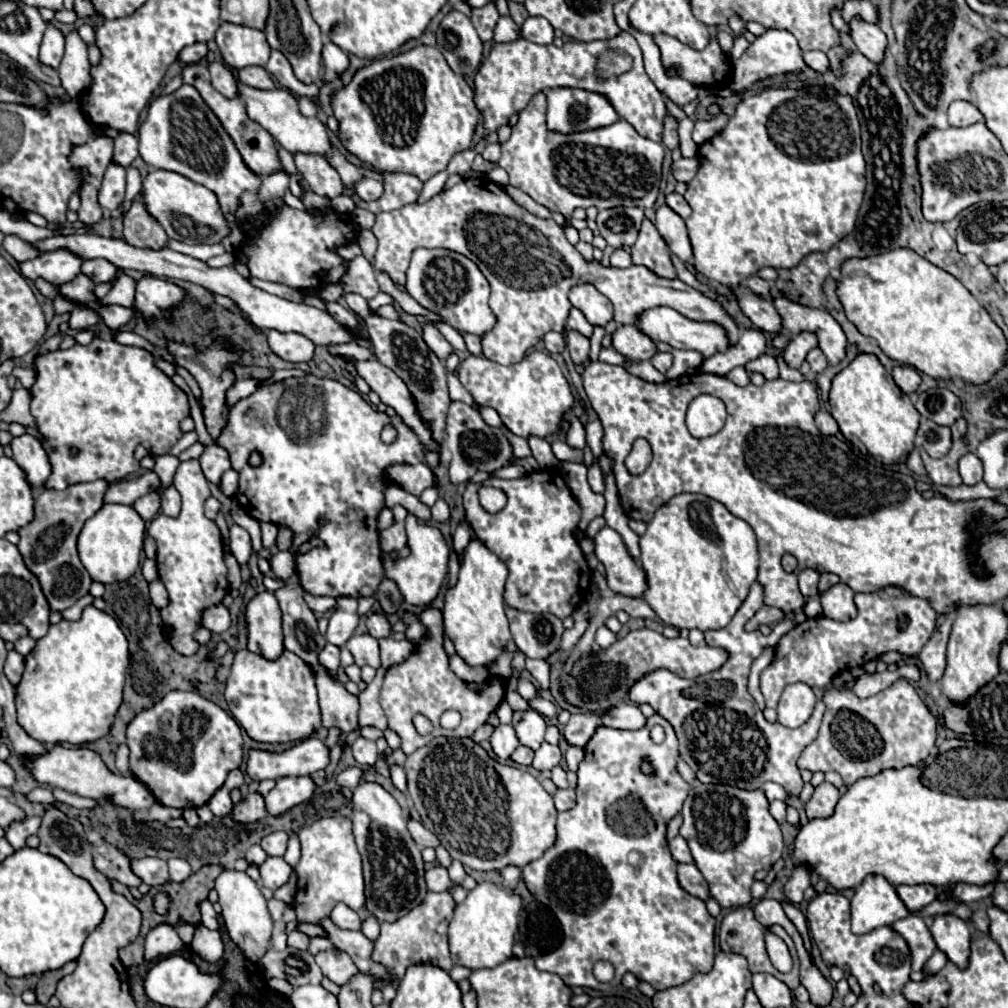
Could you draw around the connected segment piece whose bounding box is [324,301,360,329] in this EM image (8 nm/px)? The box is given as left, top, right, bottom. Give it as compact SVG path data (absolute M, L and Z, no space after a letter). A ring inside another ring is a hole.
M324 301L324 307L326 307L326 311L328 311L336 321L340 321L340 325L352 327L352 329L360 329L360 323L358 323L356 315L354 315L350 309L344 309L342 305L338 305L338 303L328 303L328 301Z

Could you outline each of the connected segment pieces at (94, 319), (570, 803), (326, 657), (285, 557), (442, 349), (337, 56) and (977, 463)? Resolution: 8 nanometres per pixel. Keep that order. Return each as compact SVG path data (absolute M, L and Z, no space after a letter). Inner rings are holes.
M78 305L78 307L74 307L74 309L70 311L68 325L70 325L70 329L84 331L84 329L90 329L92 325L96 325L98 321L100 321L100 319L98 319L98 315L96 315L92 309Z
M558 789L556 795L554 795L554 803L556 803L556 809L558 811L568 811L574 807L576 803L576 791L574 789Z
M326 645L320 653L320 663L326 667L326 669L332 669L336 671L340 667L340 649L336 645Z
M278 551L272 557L270 565L272 565L272 571L276 573L276 577L282 581L294 573L294 557L290 551Z
M424 325L424 327L422 327L422 337L424 337L426 345L438 355L440 361L446 361L448 355L454 353L454 347L444 339L444 335L442 335L436 327L432 327L432 325Z
M334 43L324 45L322 61L324 61L324 75L322 75L324 81L338 77L348 67L348 55L342 49L338 49Z
M974 453L964 455L958 463L958 469L964 485L976 485L978 481L982 481L982 461Z

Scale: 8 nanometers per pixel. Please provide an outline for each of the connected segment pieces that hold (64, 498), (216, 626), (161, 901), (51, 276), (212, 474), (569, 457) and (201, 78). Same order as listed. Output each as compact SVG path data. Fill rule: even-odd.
M100 479L94 483L70 485L64 491L44 489L40 495L36 495L34 519L26 527L18 529L18 535L20 535L18 551L22 555L24 565L40 581L40 587L50 605L50 611L64 611L72 607L80 597L88 593L92 585L88 571L78 559L76 539L84 521L90 519L104 505L102 497L104 497L106 487L108 483Z
M214 605L204 611L202 625L212 633L224 633L230 627L230 623L232 623L232 617L224 605Z
M158 891L158 893L154 895L154 911L156 911L156 913L160 913L160 915L168 913L168 907L170 907L170 903L172 903L172 897L170 897L168 893L164 893L164 891Z
M54 249L52 253L42 253L32 261L18 263L20 273L30 281L44 277L54 287L72 281L80 273L80 265L80 257L76 257L76 253L68 253L68 249Z
M212 445L212 447L206 447L202 457L200 457L200 465L202 465L202 471L204 471L204 477L214 483L214 485L220 485L220 479L222 479L222 473L230 469L230 457L226 453L226 449L218 447L218 445Z
M554 441L552 443L552 449L554 449L554 455L560 459L560 461L576 461L576 463L582 463L582 451L576 449L576 447L570 447L568 443L564 441Z
M194 63L194 65L186 65L182 69L182 79L184 83L190 83L198 89L198 93L202 95L202 99L206 101L206 105L214 111L214 115L220 119L220 123L224 125L226 133L232 137L238 153L242 155L242 161L244 165L248 165L248 169L252 169L252 173L256 173L258 177L266 177L266 175L272 175L276 171L284 171L282 163L280 163L280 157L278 157L278 149L276 149L276 141L274 137L262 127L262 125L256 125L256 121L252 121L244 109L244 103L240 101L240 95L236 95L234 99L228 99L224 95L220 95L212 83L210 83L210 73L208 73L208 67L202 65L202 63Z

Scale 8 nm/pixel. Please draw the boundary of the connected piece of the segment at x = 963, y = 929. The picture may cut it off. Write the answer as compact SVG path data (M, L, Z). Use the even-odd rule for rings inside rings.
M946 913L946 915L934 915L930 917L930 931L940 951L948 955L952 963L956 963L960 969L968 967L970 957L970 929L968 923L960 917Z

